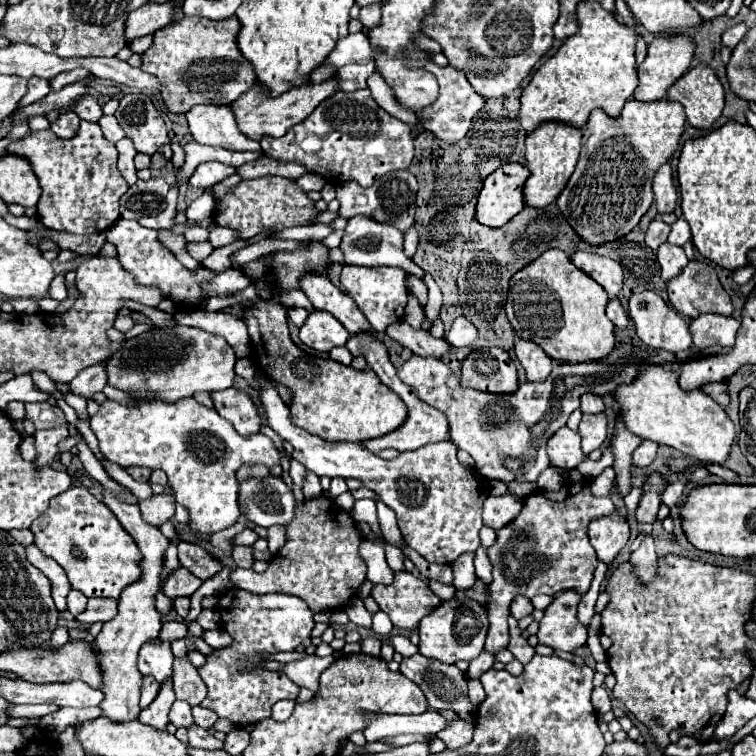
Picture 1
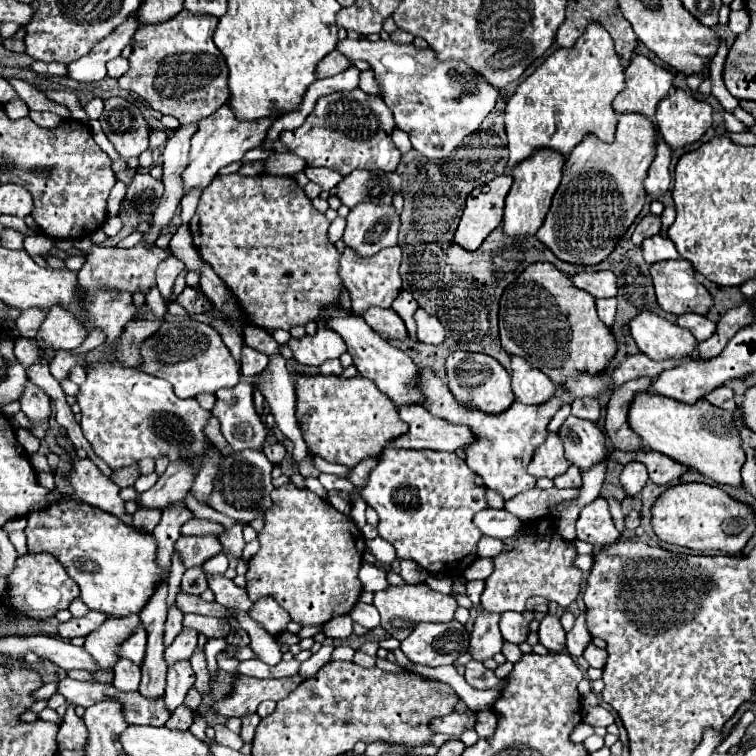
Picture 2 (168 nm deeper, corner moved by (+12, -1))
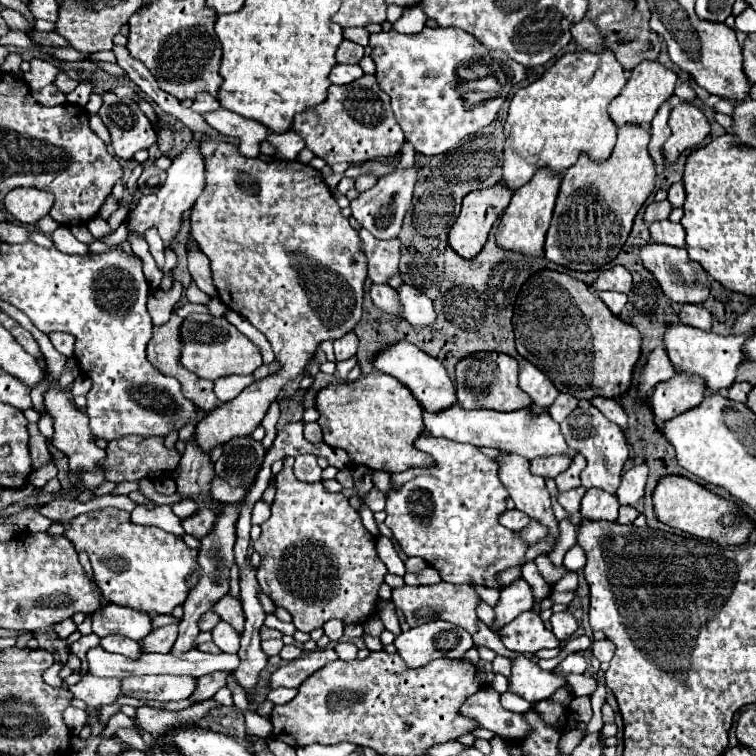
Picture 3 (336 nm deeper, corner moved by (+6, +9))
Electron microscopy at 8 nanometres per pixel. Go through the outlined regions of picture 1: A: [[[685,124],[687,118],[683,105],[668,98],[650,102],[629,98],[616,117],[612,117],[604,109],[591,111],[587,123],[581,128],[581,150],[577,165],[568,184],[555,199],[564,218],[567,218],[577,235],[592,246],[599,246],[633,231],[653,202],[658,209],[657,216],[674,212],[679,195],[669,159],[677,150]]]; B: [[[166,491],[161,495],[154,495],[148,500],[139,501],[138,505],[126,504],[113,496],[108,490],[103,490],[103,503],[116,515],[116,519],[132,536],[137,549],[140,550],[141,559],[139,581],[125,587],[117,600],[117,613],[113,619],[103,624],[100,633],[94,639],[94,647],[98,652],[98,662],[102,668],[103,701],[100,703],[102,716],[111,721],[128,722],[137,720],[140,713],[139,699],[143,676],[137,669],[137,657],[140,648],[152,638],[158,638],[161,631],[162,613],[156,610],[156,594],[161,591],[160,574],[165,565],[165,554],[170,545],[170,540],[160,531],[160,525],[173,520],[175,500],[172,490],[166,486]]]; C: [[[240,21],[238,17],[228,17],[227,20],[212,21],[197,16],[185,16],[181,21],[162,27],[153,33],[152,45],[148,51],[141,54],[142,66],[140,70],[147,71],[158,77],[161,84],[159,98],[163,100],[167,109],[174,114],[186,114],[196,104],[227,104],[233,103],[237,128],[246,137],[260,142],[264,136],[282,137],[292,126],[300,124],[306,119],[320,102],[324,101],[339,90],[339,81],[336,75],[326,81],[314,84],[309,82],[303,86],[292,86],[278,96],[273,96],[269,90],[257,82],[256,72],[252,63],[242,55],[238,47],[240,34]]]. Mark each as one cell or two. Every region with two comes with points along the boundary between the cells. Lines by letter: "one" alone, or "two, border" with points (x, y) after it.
A: two, border (668, 162), (653, 176), (651, 187), (655, 201)
B: two, border (137, 505), (141, 517), (149, 524), (155, 525), (158, 528)
C: two, border (256, 83), (244, 92), (232, 102)

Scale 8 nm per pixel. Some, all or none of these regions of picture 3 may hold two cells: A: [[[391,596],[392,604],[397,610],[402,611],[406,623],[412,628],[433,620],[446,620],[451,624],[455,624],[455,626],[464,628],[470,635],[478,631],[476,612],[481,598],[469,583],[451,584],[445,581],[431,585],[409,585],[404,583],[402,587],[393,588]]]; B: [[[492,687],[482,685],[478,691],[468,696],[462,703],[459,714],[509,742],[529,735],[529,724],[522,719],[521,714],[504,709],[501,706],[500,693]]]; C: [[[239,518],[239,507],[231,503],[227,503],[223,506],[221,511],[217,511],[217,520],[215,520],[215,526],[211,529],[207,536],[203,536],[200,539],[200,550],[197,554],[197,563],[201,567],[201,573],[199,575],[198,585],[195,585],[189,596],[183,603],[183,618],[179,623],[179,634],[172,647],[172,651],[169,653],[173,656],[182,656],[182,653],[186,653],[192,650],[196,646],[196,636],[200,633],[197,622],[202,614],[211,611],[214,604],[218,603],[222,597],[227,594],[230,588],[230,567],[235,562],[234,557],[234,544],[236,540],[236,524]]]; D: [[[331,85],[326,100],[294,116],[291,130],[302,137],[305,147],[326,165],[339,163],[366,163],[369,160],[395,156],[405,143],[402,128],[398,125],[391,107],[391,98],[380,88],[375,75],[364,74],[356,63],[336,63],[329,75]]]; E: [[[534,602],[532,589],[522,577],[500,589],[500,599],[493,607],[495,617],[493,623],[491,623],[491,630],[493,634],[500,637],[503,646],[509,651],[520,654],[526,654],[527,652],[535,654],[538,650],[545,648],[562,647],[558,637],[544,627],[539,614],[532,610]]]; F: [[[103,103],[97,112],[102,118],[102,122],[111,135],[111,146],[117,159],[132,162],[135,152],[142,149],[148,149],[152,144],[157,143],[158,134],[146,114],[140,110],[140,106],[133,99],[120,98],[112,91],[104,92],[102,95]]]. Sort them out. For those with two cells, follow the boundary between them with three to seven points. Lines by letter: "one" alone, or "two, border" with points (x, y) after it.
A: one
B: one
C: one
D: two, border (364, 75), (348, 83), (331, 85)
E: two, border (531, 610), (523, 611), (510, 620), (499, 632), (500, 636)
F: one

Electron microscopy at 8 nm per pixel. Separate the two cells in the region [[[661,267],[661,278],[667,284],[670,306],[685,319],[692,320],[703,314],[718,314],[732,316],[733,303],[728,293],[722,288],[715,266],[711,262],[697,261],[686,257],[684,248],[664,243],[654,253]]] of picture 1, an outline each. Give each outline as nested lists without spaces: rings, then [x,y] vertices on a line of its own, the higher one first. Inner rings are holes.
[[[667,242],[659,247],[654,254],[657,258],[657,263],[661,267],[661,278],[666,284],[675,277],[680,276],[682,269],[689,262],[683,247],[670,245]]]
[[[689,261],[680,276],[667,283],[667,291],[670,306],[688,320],[712,313],[732,316],[734,311],[733,303],[718,279],[715,266],[709,261]]]

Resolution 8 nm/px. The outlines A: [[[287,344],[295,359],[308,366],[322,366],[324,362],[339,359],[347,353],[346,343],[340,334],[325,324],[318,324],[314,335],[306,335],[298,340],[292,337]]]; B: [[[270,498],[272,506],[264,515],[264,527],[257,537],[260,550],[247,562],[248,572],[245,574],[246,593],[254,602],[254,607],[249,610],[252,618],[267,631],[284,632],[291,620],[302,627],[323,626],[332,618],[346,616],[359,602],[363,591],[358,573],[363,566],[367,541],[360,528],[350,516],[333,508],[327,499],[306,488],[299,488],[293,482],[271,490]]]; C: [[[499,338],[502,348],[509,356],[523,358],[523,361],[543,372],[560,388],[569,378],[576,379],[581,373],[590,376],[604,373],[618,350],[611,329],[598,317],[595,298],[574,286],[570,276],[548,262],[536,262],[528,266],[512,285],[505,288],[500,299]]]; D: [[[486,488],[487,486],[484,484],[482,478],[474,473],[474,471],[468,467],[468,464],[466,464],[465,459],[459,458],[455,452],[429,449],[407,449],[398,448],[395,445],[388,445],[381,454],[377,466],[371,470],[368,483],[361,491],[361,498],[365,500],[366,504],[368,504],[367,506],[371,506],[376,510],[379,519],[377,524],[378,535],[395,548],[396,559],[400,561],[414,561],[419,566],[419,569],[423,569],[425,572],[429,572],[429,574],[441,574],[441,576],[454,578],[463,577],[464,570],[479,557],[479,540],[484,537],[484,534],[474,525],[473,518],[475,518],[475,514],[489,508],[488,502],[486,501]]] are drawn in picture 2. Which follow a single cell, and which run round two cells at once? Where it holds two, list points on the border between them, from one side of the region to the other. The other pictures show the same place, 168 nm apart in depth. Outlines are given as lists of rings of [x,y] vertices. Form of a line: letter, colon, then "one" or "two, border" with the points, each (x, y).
A: one
B: two, border (254, 603), (260, 598), (270, 596), (287, 611), (290, 620)
C: one
D: one

